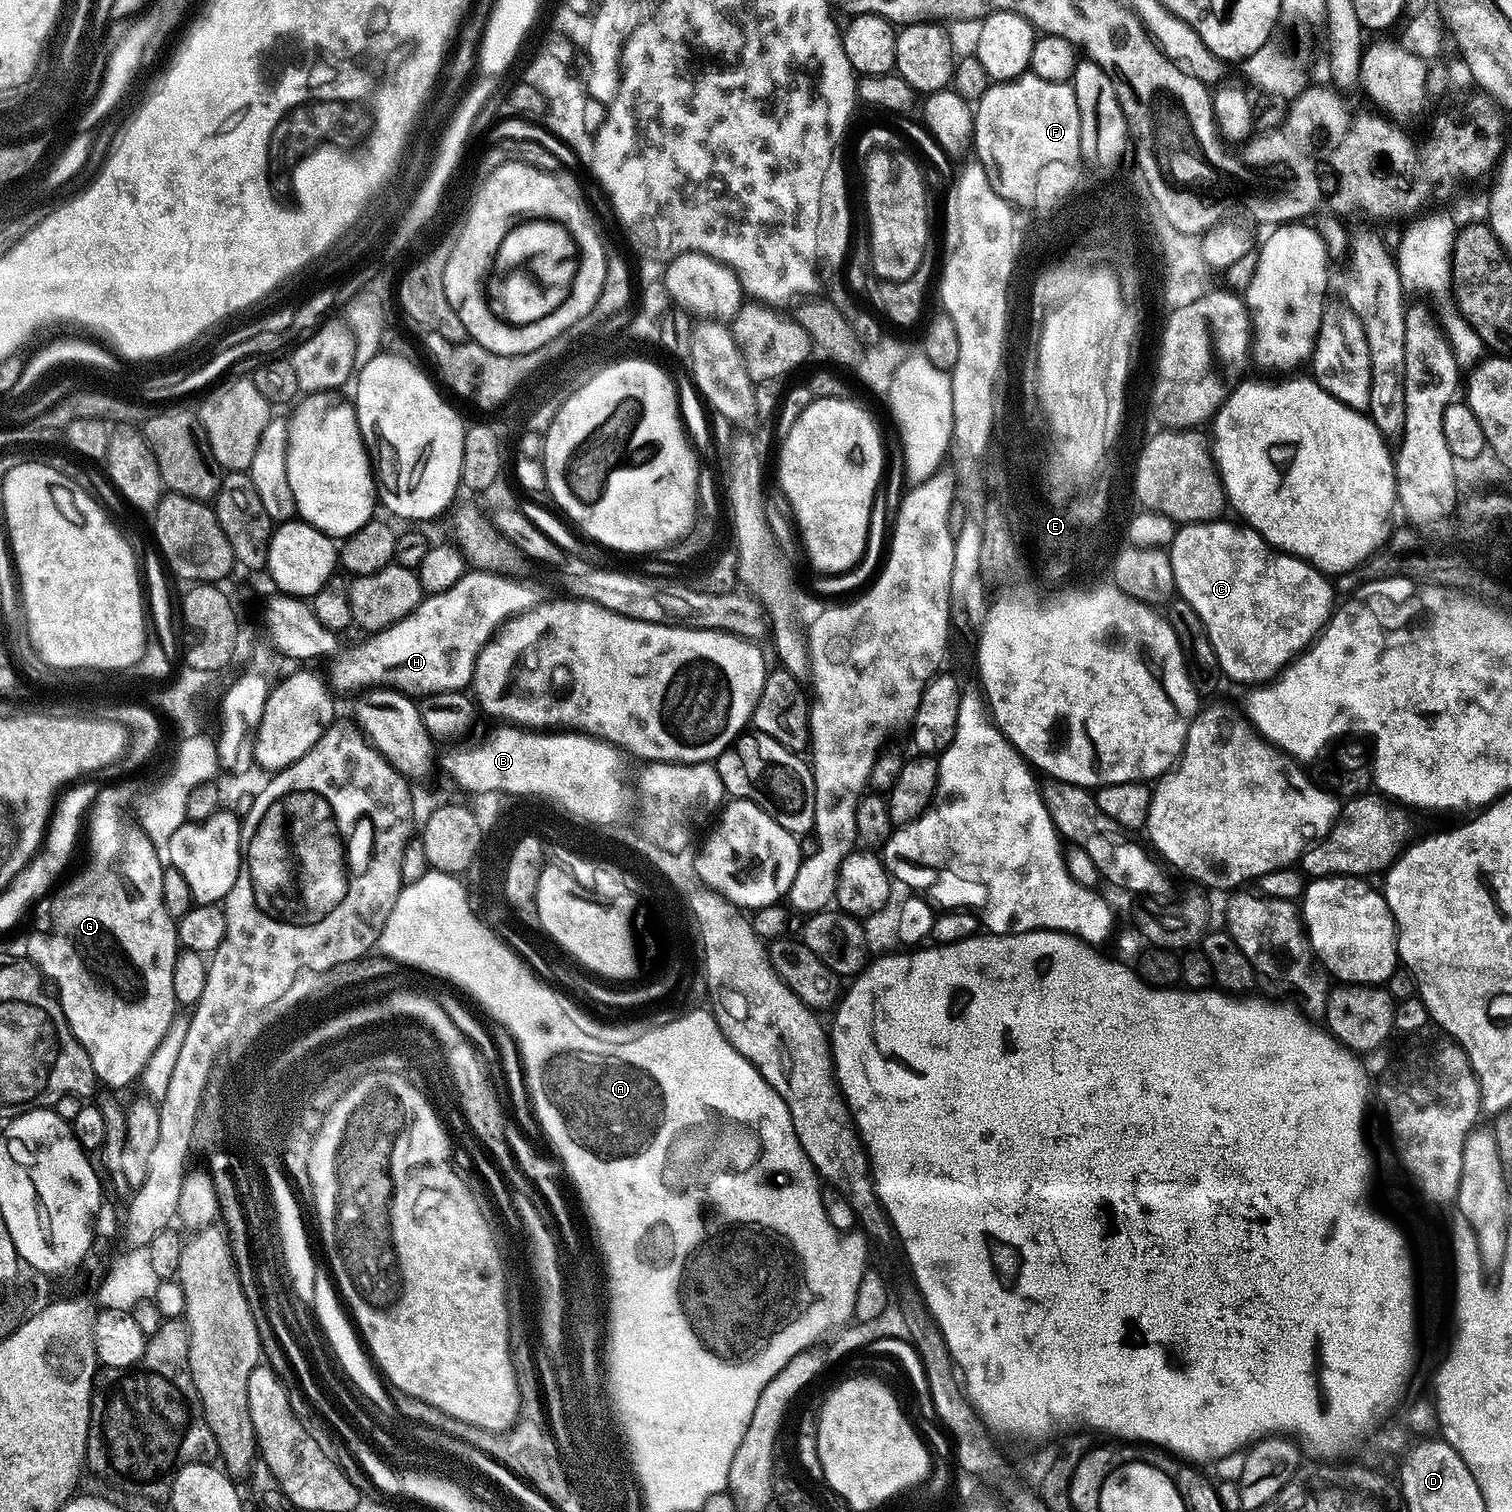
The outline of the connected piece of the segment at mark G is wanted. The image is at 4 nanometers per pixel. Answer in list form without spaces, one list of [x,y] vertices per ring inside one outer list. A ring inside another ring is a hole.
[[[104,786],[99,789],[95,805],[90,811],[90,821],[88,824],[88,830],[90,826],[91,852],[88,866],[78,876],[74,877],[73,880],[68,881],[66,884],[64,882],[60,887],[57,887],[55,891],[51,893],[50,899],[52,898],[52,901],[50,901],[48,904],[48,929],[46,929],[45,932],[32,932],[29,934],[28,953],[26,953],[27,959],[31,961],[31,963],[35,964],[36,967],[40,969],[41,973],[43,973],[43,975],[47,977],[49,981],[51,981],[51,983],[52,980],[54,983],[56,983],[56,989],[54,988],[54,992],[60,1001],[60,1009],[64,1012],[64,1017],[70,1026],[70,1030],[74,1034],[74,1038],[78,1038],[80,1045],[84,1047],[85,1050],[87,1050],[87,1052],[90,1054],[90,1062],[94,1066],[94,1074],[96,1075],[97,1081],[99,1081],[101,1085],[109,1084],[109,1086],[112,1088],[124,1088],[127,1086],[127,1084],[135,1085],[137,1081],[139,1081],[140,1075],[144,1073],[144,1068],[147,1066],[147,1063],[150,1062],[151,1056],[156,1050],[158,1050],[158,1046],[162,1042],[166,1033],[170,1030],[173,1020],[177,1019],[178,1016],[178,1012],[176,1012],[178,1011],[178,1005],[176,1002],[176,995],[174,994],[174,966],[176,965],[176,957],[178,955],[178,941],[176,938],[177,921],[172,917],[172,915],[170,915],[170,913],[168,913],[166,906],[162,902],[162,874],[164,873],[165,865],[158,858],[158,854],[155,852],[155,846],[152,844],[150,838],[146,835],[143,829],[140,828],[140,825],[134,822],[131,815],[128,817],[127,814],[124,813],[124,808],[122,805],[120,805],[123,800],[123,794],[120,793],[116,788],[105,788]]]

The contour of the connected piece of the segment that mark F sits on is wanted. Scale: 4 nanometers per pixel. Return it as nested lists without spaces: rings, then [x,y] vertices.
[[[1031,74],[1017,80],[989,83],[986,94],[975,101],[972,140],[976,144],[975,159],[985,168],[993,189],[1023,204],[1049,204],[1063,196],[1077,177],[1076,103],[1069,92],[1071,83],[1046,82]]]

